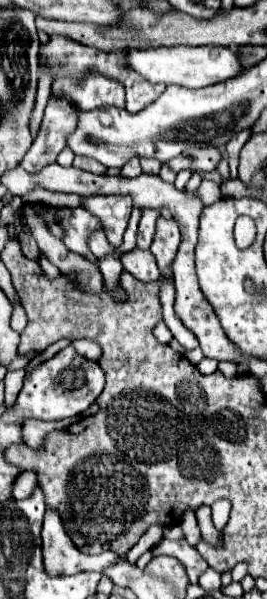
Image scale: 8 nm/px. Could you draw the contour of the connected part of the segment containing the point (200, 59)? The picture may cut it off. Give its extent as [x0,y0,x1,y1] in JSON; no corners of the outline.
[128,47,242,87]

